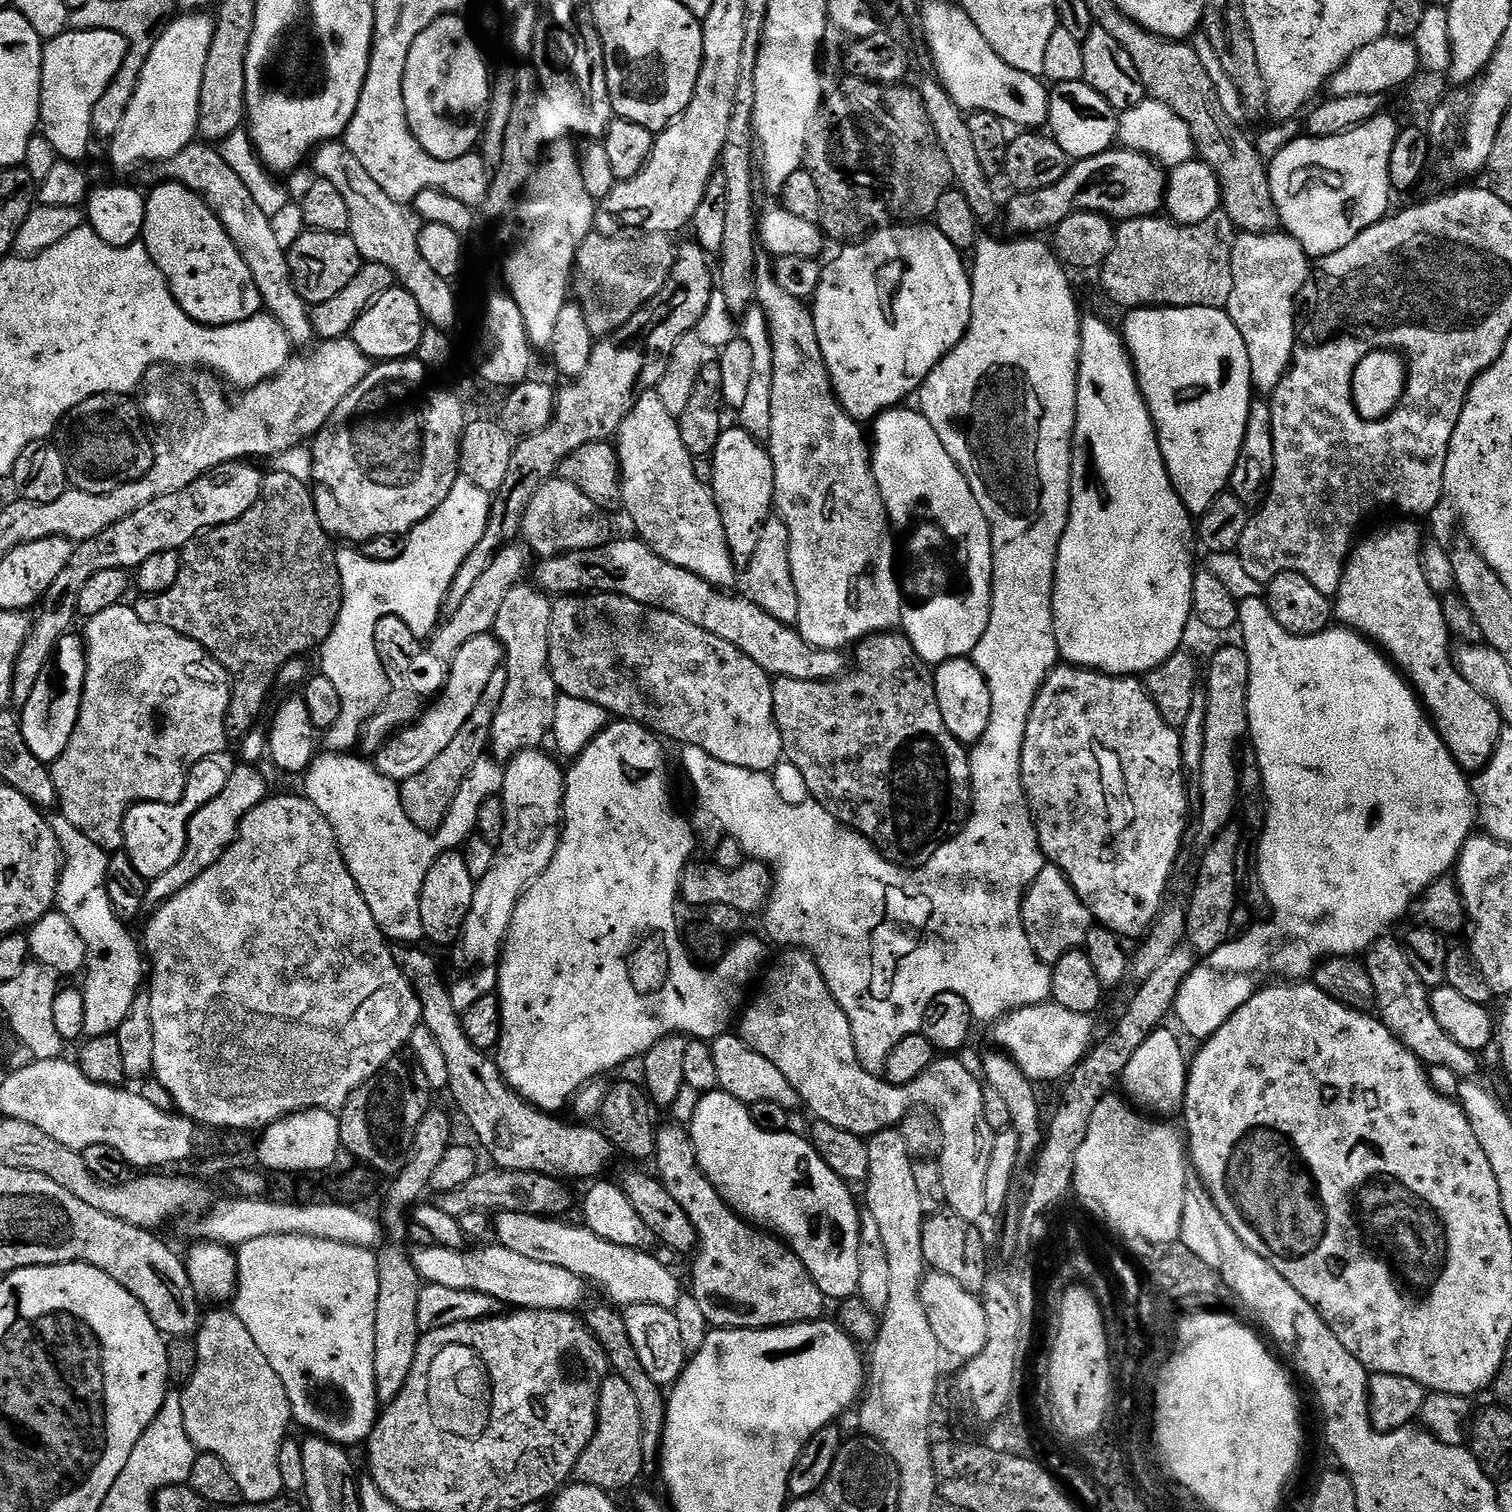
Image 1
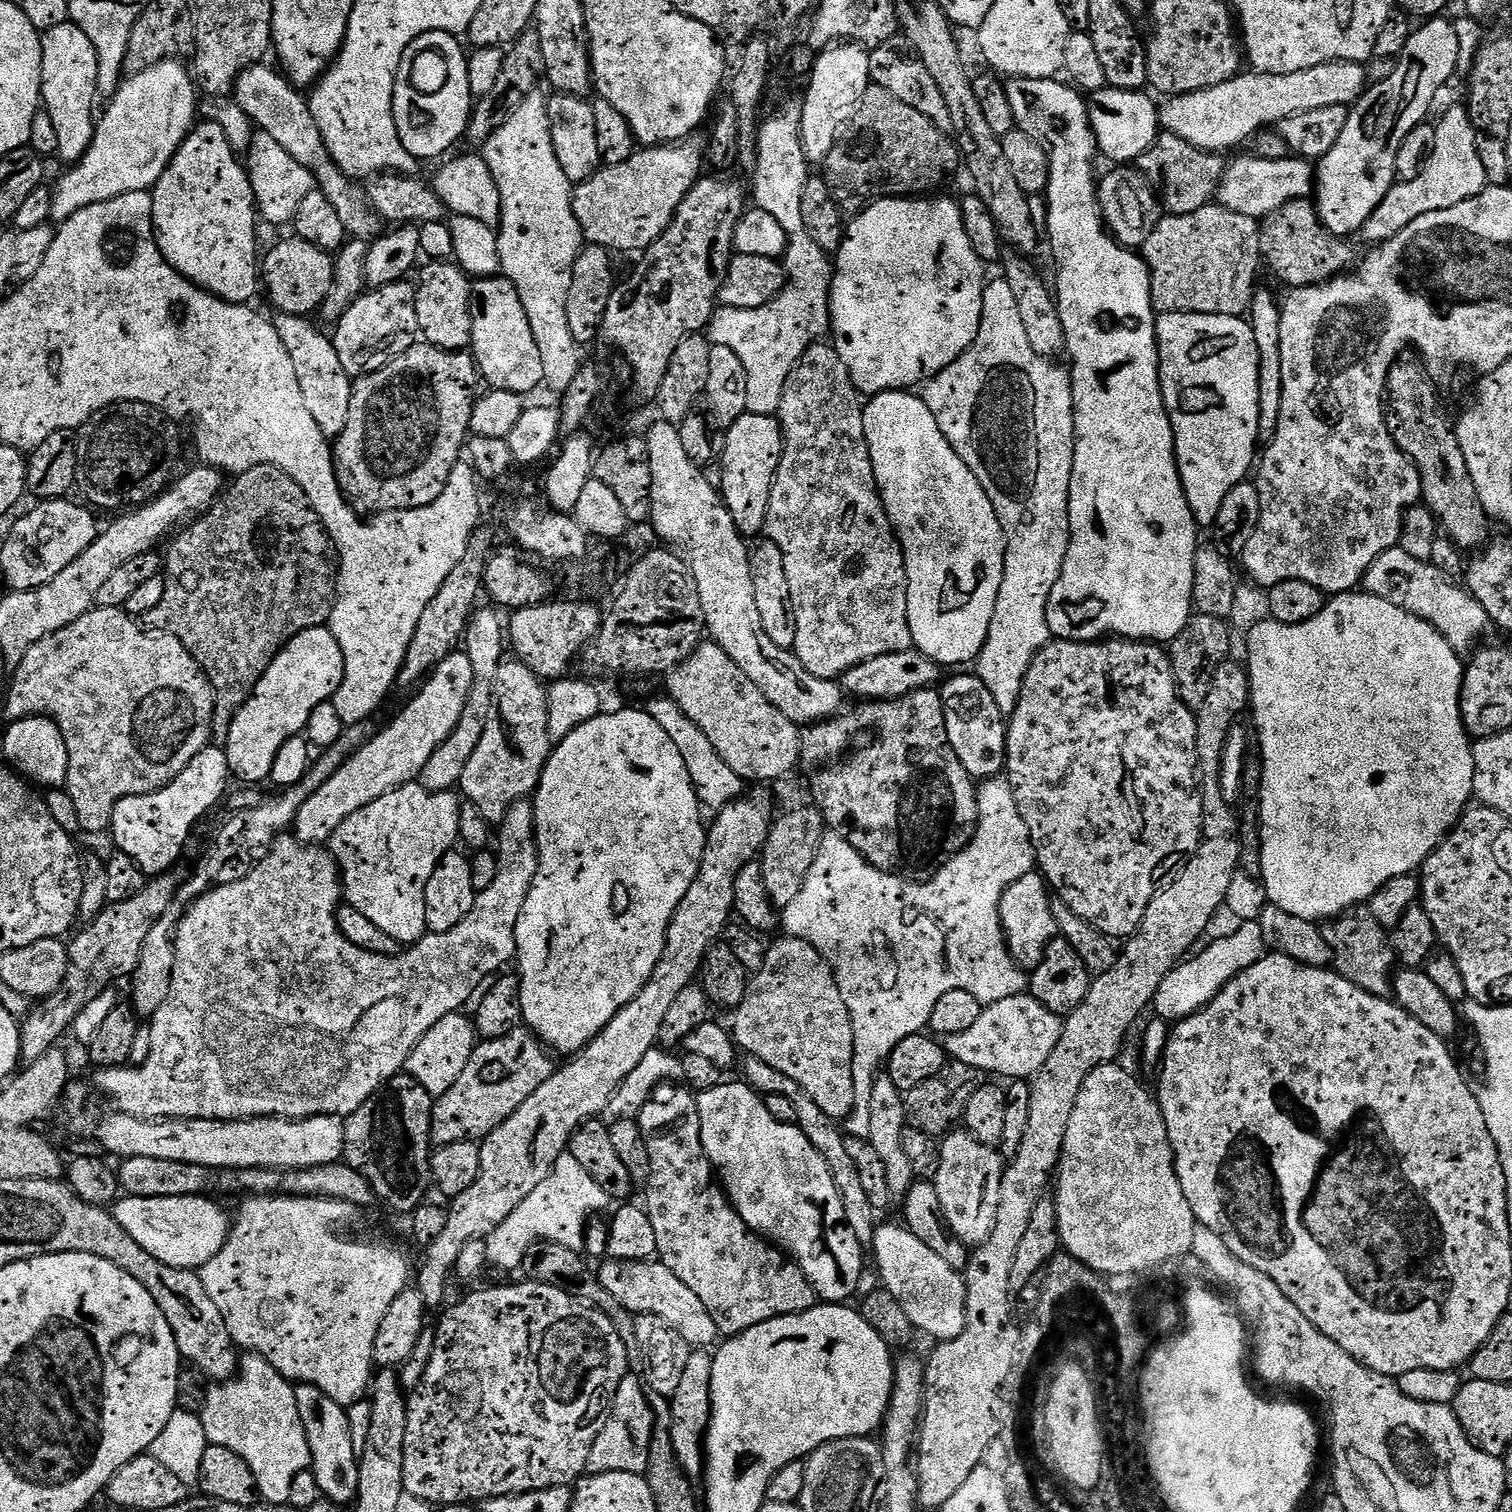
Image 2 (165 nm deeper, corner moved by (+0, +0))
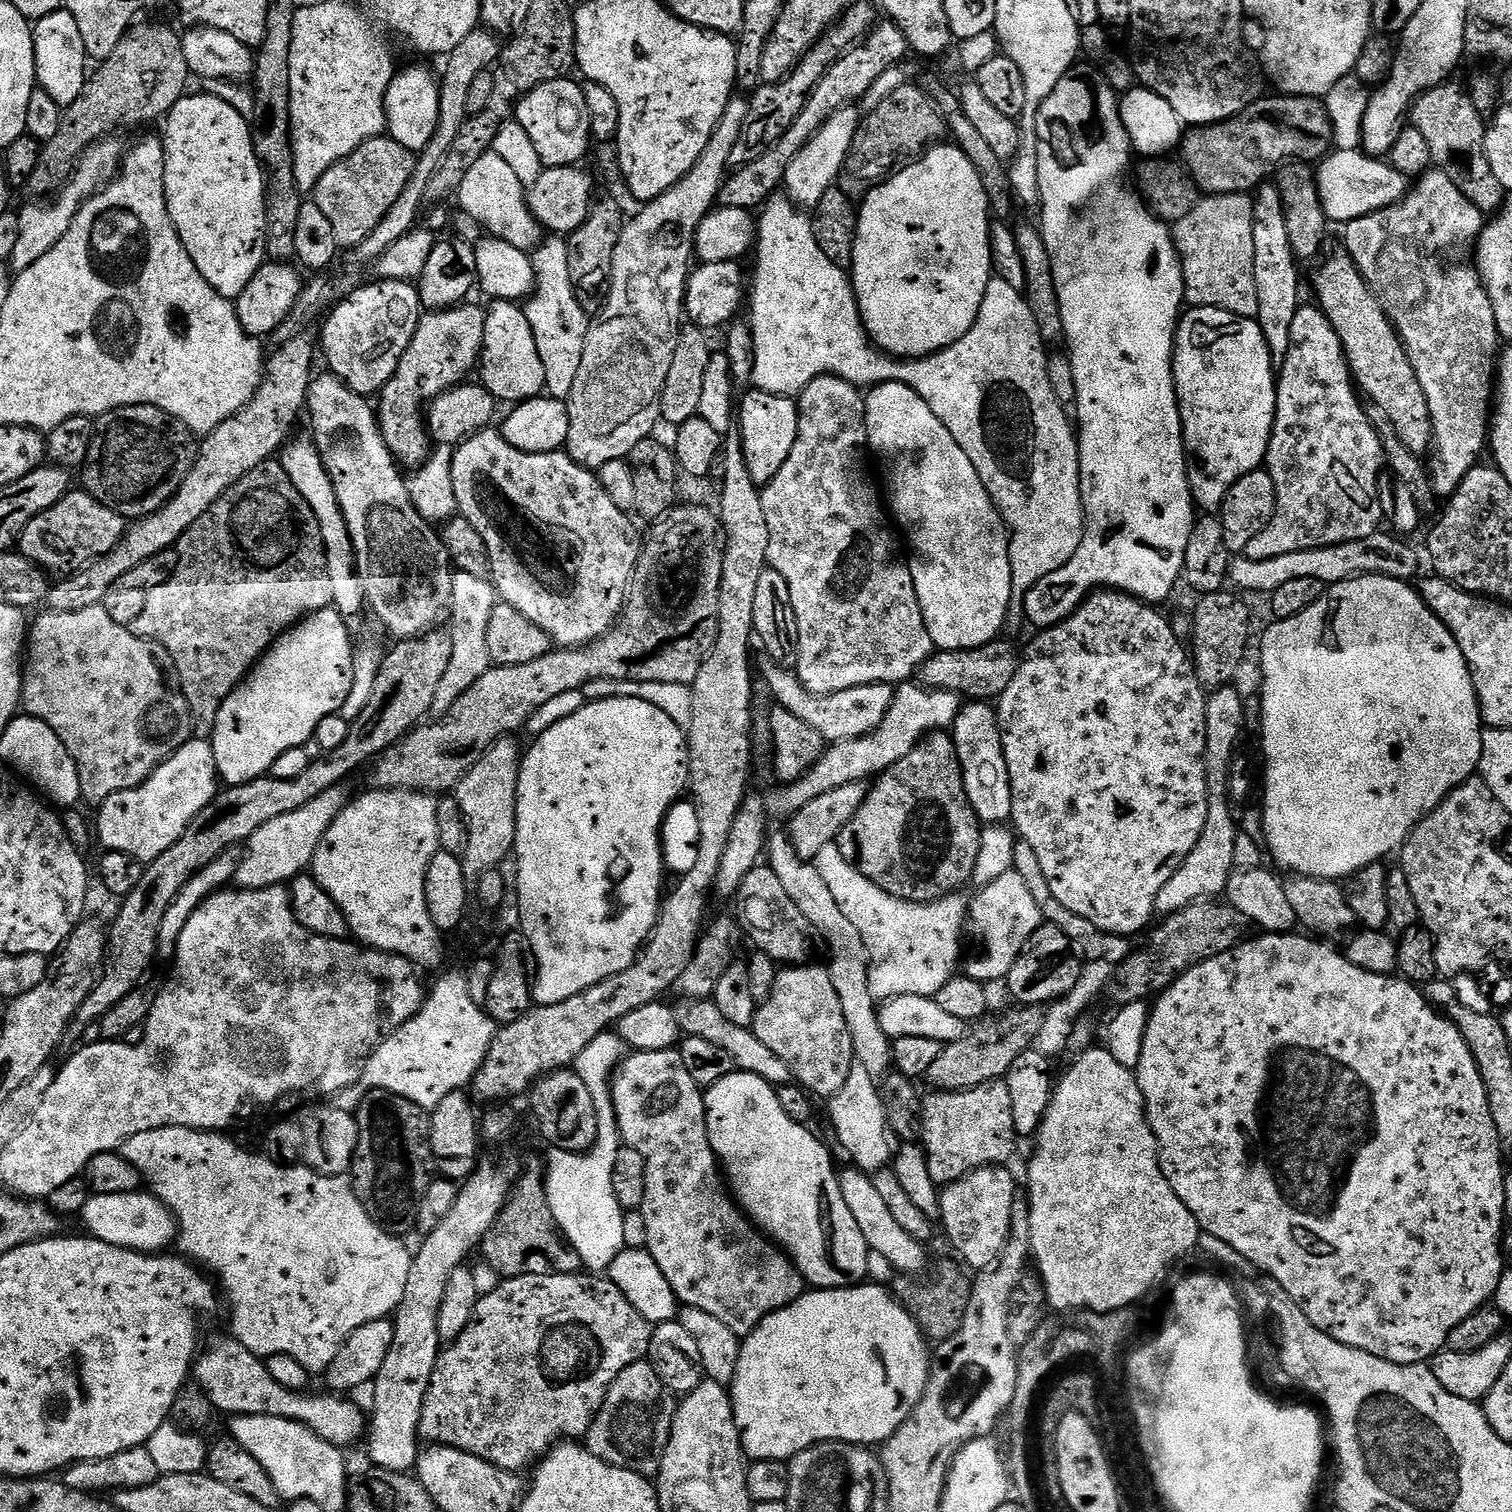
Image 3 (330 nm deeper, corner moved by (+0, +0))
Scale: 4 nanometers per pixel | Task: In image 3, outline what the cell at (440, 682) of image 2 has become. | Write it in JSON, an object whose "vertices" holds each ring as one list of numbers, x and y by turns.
{"vertices":[[343,787,326,790,326,794,318,794,314,802,306,802,302,810,294,810,290,814,282,814,282,818,273,818,266,826,254,830,254,834,246,841,246,847,239,857,235,883,241,888,269,888,275,884,284,886,301,875,311,865,314,854,334,818,349,803,350,796,344,793]]}

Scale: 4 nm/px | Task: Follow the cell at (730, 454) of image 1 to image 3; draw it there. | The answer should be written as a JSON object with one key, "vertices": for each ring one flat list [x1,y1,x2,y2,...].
{"vertices":[[755,390,743,393,738,406,738,427,742,434,742,454,746,458,746,470,756,485,770,483,774,474,786,466,790,450,794,450,794,438,798,438,797,401,790,396,766,394]]}

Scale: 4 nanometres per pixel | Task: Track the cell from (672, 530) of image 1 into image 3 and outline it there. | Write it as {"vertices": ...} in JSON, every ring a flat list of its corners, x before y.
{"vertices":[[767,658,761,660,761,664,760,661,758,664,758,672,759,675,760,672,764,675,764,684,772,691,772,696,776,699,775,703,779,707,785,708,790,714,794,714,794,718,800,718,802,722,806,722,806,726,814,726,814,730,818,730,818,734,822,734,822,738,826,742,853,740,854,738,870,735,880,725,882,718,886,718,886,710,890,710,892,705,893,685,867,684,866,686,854,686,850,690,842,690,838,694,819,696,810,690,806,690,806,686,802,686,802,682,797,678,795,671,786,669,780,664,775,664,773,660]]}

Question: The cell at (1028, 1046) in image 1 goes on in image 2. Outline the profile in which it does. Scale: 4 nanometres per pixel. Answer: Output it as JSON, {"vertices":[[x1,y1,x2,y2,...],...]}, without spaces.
{"vertices":[[1021,994,987,1005,970,1030,947,1037,946,1052,952,1060,974,1066,980,1072,1012,1076,1008,1078,1020,1082,1035,1076,1042,1066,1046,1066,1046,1058,1054,1054,1063,1029,1061,1017,1049,1010,1048,1005,1035,995]]}

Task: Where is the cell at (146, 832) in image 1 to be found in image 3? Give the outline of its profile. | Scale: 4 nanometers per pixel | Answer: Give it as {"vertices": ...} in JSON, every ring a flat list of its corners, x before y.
{"vertices":[[193,738,184,743,180,749,166,762,162,762,150,774,146,782,142,782,137,788,122,790,110,798,106,798,104,803,99,805,100,812,94,816,94,832,110,852,121,852,130,854,130,858,138,858,145,862,158,858,158,854,163,854,190,826,190,822,198,813,206,807,218,794,218,777,216,774,216,763,214,762,214,750,211,743,204,738]]}

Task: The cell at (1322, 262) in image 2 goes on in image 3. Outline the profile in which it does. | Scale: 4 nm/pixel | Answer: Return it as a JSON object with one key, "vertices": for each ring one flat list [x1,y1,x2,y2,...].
{"vertices":[[1347,254,1332,256,1316,272,1316,296,1318,307,1324,317,1334,326,1338,338,1344,347,1344,353,1348,356,1348,366,1352,370,1355,383,1359,391,1365,397,1373,400,1375,411,1386,414,1390,424,1397,431,1398,438,1417,454,1424,454,1424,451,1431,449,1434,444,1432,434,1432,415,1428,399,1422,388,1422,382,1418,380,1418,374,1412,365,1412,359,1408,356,1408,350,1400,341,1400,335,1396,333,1396,326,1393,324,1384,305,1380,303,1380,297,1372,291,1372,287,1364,280,1364,276,1358,270,1358,266,1352,257]]}

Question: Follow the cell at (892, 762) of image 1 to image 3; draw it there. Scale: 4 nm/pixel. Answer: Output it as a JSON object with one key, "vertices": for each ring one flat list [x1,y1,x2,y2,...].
{"vertices":[[944,730,929,732,906,758,902,758,902,762,875,777,873,784,876,785,868,788,868,797,858,806,858,814,846,822,835,842,842,858,870,878,874,886,899,900,932,904,944,896,959,893,960,887,972,880,972,871,978,862,982,825,974,814,974,806,970,806,964,771,951,735]]}

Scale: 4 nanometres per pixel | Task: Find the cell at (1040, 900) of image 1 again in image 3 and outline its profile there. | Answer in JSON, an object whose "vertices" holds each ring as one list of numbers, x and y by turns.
{"vertices":[[1015,870,1002,874,1002,878,994,878,994,882,983,885,979,891,970,900,970,932,972,928,980,949,976,956,969,960,967,957,966,975,981,982,1003,981,1010,974,1014,962,1018,962,1022,946,1030,942,1030,934,1045,923,1045,918,1038,910,1038,902,1034,902,1034,894,1030,894,1026,882,1022,882,1022,874]]}

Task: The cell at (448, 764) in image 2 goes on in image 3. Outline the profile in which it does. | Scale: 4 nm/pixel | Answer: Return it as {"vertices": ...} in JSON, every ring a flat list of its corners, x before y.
{"vertices":[[457,571,452,577,452,607,450,620,452,625,452,653,450,654,450,666,446,666,446,674,442,674,442,682,438,685,438,694,434,694,434,706,431,715,439,718,447,714,450,706,482,678,488,669,493,667,490,658,490,645,486,640,486,628,490,626,490,614,494,614,494,606,498,602,496,586,491,579,483,580,474,578,474,574,466,574]]}

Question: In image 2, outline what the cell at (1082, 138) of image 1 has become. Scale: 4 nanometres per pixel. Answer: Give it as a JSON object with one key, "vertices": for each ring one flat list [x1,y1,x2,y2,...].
{"vertices":[[1107,86,1087,97,1090,126,1096,135,1096,147,1101,157,1113,160,1111,163,1116,166,1128,166,1139,161,1140,155,1153,144,1161,131,1158,104,1151,98,1144,90,1131,92]]}

